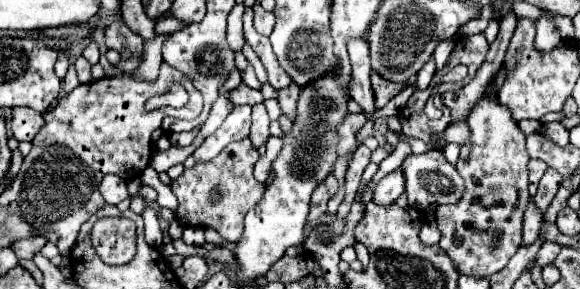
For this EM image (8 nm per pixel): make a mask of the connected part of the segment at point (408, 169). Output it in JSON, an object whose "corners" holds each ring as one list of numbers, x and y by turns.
{"corners":[[428,151,424,155,410,155,402,163,402,171,406,175,406,195,408,195,410,207,426,209,428,205,458,203,462,199,464,179,460,177,458,169,446,161,442,151]]}

